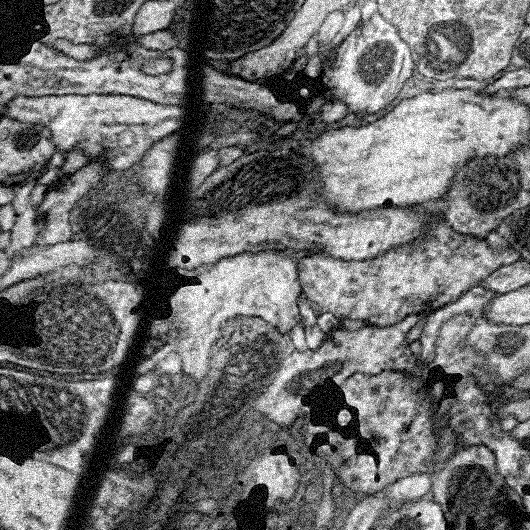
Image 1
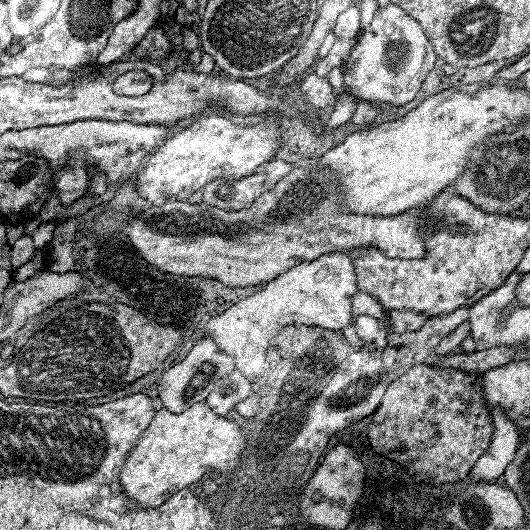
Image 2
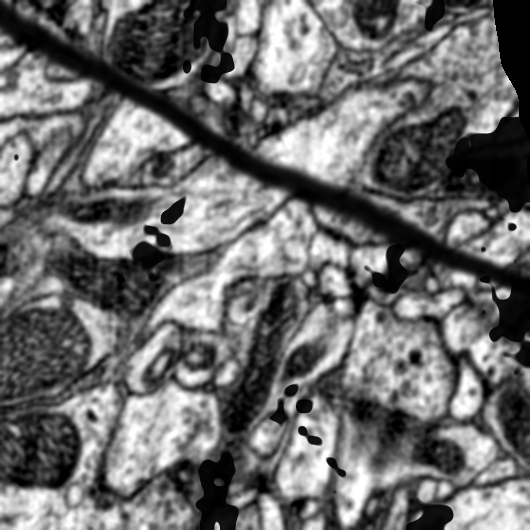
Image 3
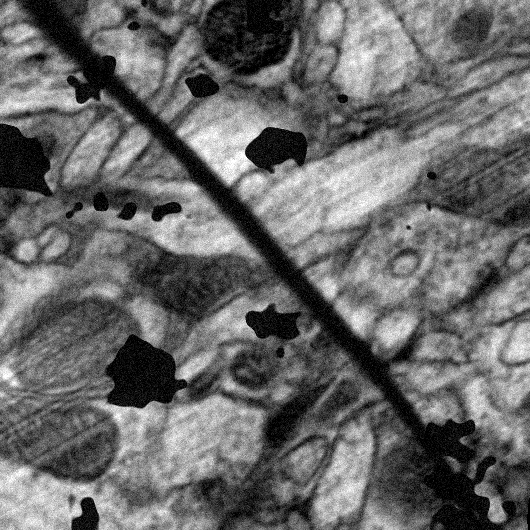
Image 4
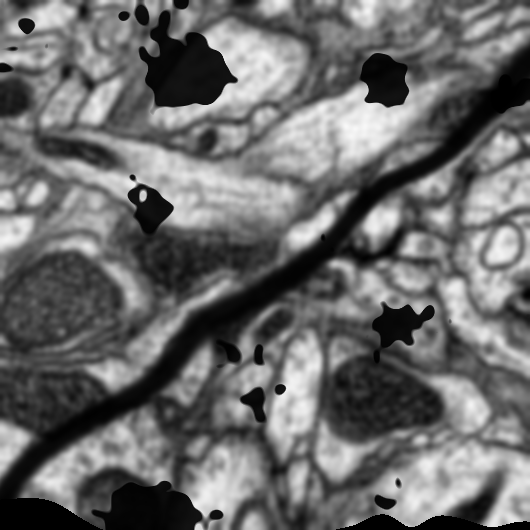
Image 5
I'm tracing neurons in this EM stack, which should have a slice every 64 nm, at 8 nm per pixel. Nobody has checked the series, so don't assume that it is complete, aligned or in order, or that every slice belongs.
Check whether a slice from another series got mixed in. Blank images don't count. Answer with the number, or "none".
none

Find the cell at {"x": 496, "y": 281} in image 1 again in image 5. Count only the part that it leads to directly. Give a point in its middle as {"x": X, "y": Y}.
{"x": 505, "y": 144}

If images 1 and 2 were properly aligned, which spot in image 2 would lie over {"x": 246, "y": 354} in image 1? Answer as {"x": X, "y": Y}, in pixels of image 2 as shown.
{"x": 305, "y": 365}

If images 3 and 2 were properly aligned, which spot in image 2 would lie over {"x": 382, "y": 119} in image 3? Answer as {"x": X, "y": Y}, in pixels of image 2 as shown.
{"x": 472, "y": 128}

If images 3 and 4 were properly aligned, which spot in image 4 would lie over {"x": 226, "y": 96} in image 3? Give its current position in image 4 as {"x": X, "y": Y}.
{"x": 302, "y": 103}

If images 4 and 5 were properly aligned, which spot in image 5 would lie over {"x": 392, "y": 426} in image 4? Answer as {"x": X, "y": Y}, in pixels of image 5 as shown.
{"x": 340, "y": 345}

